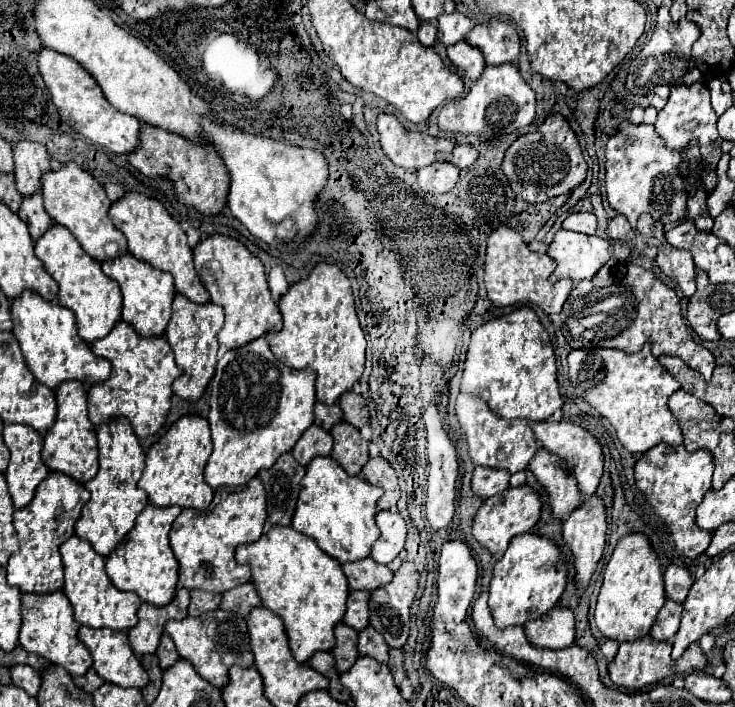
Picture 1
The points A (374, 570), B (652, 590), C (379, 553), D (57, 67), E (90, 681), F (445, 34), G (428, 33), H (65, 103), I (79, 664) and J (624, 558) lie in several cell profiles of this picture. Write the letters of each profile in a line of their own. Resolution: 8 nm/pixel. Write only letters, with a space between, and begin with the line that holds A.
A
B J
C
D H
E
F
G
I

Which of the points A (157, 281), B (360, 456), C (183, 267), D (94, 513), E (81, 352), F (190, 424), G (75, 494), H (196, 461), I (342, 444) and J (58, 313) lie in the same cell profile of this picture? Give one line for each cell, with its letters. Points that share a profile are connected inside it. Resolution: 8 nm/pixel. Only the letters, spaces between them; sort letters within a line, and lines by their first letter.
A
B I
C
D
E J
F H
G

